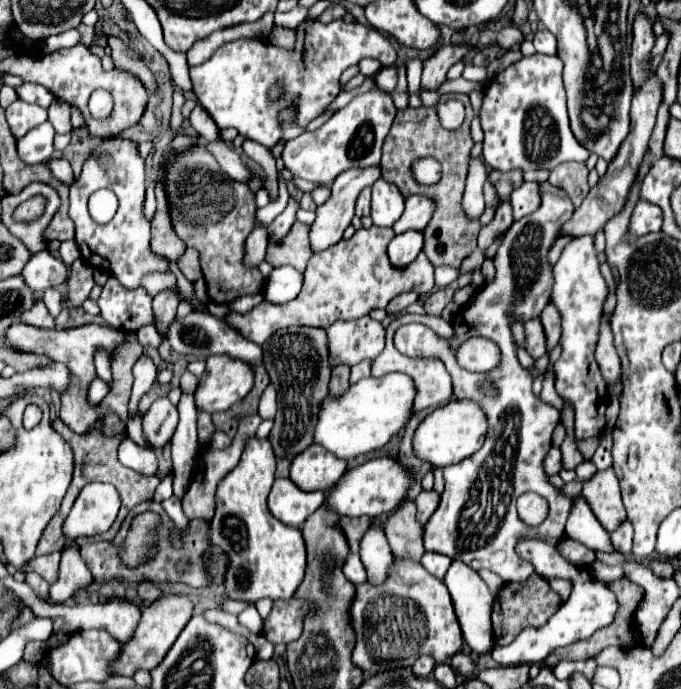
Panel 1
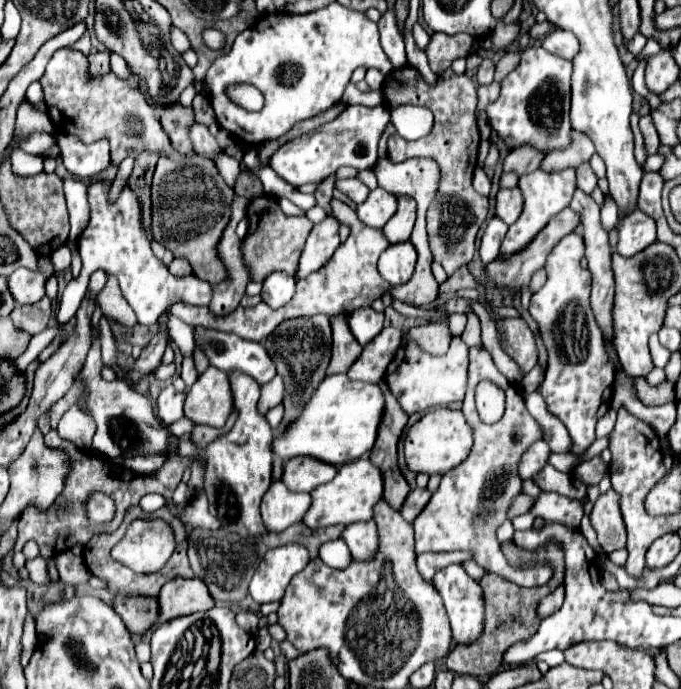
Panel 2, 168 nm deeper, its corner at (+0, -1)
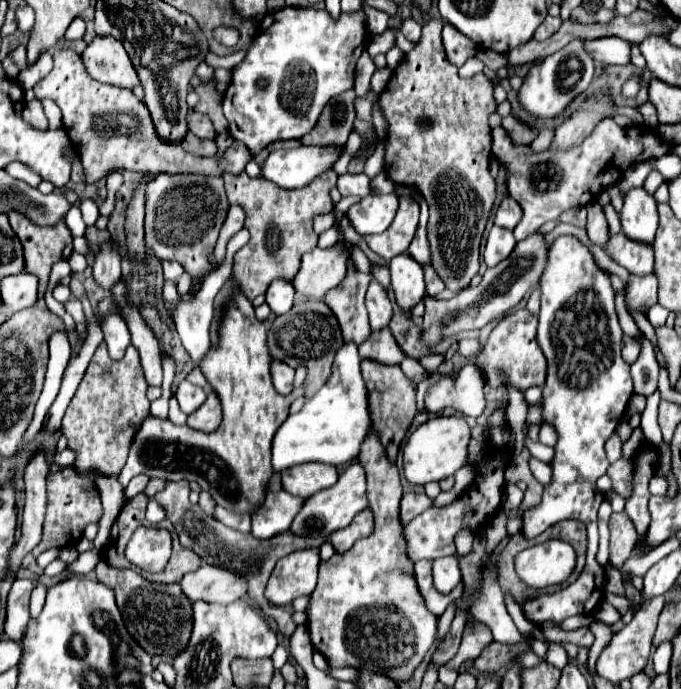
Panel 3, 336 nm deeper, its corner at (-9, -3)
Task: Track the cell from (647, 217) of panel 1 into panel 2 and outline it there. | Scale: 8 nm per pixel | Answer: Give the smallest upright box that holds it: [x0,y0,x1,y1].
[616,210,656,256]

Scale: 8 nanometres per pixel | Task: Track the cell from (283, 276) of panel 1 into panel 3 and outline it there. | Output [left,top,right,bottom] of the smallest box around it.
[267,280,295,314]

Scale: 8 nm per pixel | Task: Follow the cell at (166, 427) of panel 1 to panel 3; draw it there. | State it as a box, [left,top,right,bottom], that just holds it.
[175,380,207,414]

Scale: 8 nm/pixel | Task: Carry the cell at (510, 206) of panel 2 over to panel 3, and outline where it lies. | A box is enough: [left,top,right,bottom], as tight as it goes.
[495,196,521,230]

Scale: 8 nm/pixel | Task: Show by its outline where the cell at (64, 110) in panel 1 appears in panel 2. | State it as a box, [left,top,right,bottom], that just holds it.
[58,132,110,178]

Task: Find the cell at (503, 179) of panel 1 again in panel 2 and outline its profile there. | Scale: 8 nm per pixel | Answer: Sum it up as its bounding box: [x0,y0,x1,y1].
[502,146,544,176]

